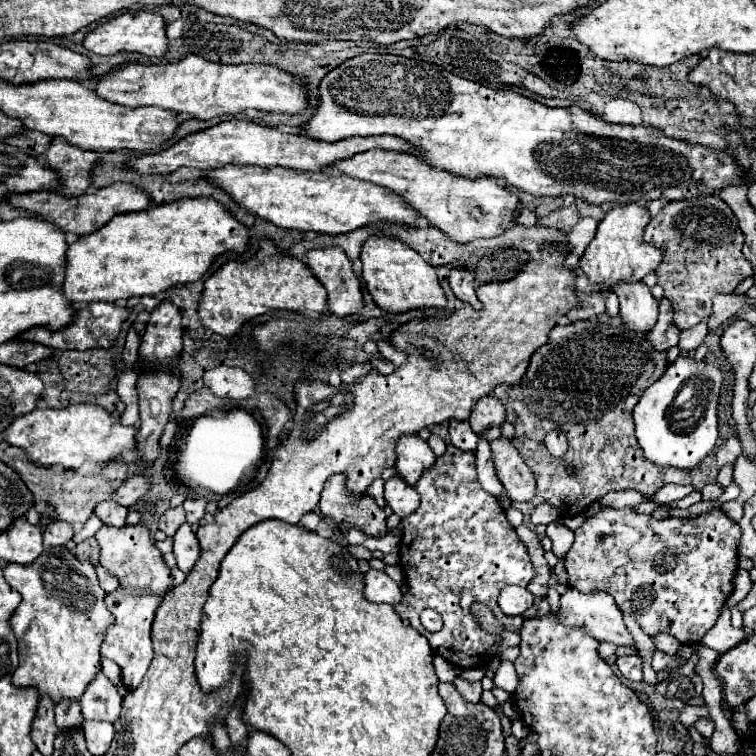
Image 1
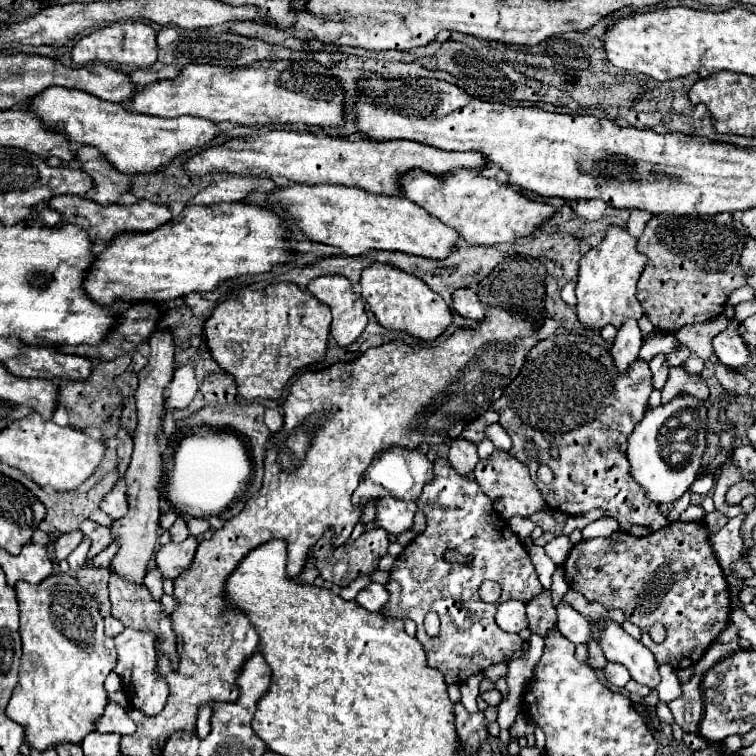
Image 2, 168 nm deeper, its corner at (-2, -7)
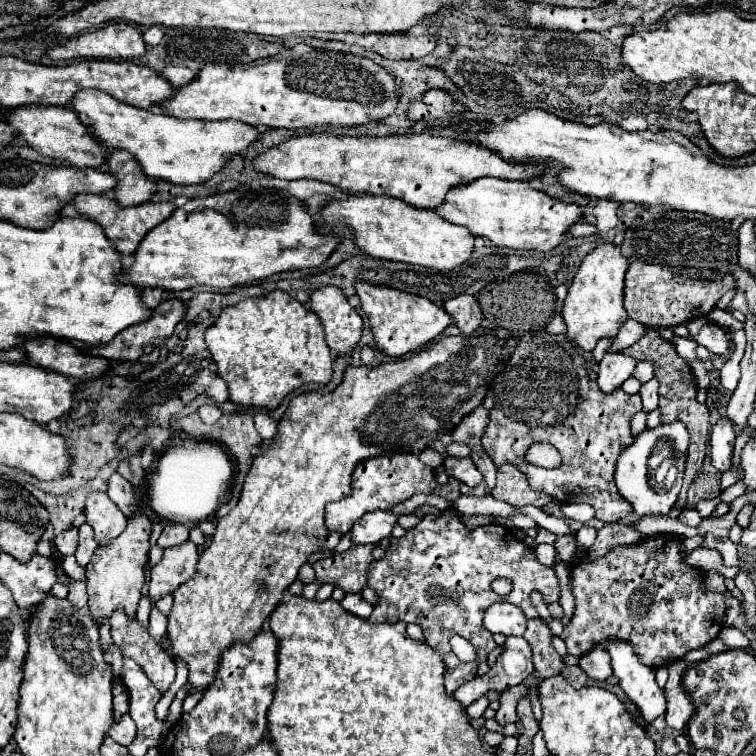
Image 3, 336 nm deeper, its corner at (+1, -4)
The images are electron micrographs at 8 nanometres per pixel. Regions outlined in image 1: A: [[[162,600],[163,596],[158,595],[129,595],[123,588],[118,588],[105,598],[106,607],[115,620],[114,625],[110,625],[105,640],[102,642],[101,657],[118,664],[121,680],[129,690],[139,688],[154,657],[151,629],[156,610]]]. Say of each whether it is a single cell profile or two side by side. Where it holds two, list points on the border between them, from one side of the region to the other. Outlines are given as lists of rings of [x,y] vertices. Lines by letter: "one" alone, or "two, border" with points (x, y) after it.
A: one

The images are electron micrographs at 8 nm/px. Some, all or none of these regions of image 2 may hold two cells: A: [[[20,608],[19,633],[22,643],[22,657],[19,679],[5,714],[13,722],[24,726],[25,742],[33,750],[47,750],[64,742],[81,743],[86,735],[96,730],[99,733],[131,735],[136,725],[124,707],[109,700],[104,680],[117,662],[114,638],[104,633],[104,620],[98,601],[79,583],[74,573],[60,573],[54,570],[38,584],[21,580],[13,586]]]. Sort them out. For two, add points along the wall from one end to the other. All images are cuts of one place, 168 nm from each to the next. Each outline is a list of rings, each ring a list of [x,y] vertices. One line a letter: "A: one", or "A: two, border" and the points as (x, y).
A: two, border (108, 699), (102, 713), (94, 722), (95, 729)

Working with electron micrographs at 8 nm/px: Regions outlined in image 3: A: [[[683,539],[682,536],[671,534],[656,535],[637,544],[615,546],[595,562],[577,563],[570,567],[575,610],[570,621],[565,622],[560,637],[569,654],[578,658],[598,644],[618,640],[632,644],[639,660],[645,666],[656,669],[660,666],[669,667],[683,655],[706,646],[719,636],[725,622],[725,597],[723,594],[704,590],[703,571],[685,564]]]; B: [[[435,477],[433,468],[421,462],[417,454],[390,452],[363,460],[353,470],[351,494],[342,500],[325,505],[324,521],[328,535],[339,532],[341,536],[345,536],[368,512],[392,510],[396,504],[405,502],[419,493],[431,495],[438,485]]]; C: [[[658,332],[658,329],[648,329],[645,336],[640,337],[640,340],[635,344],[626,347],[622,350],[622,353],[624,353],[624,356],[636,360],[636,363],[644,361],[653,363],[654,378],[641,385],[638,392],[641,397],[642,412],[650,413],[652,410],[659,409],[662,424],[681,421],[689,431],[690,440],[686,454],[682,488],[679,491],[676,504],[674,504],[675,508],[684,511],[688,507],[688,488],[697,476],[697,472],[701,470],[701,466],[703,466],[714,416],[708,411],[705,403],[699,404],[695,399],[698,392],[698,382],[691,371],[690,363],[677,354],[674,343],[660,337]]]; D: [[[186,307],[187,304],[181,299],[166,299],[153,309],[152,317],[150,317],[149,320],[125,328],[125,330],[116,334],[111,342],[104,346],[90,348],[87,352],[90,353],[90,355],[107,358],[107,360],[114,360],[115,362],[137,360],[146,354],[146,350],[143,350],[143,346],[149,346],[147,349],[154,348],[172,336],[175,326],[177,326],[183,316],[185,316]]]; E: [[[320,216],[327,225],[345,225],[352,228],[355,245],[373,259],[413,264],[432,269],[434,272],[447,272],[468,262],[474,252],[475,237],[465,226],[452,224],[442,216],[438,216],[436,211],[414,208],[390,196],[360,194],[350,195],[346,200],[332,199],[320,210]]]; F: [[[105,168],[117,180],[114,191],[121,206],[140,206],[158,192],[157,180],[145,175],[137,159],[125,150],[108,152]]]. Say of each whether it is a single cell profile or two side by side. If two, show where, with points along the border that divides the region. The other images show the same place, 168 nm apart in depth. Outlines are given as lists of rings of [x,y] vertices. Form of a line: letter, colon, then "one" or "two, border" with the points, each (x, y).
A: one
B: one
C: two, border (654, 376), (657, 381), (658, 408)
D: one
E: one
F: one

